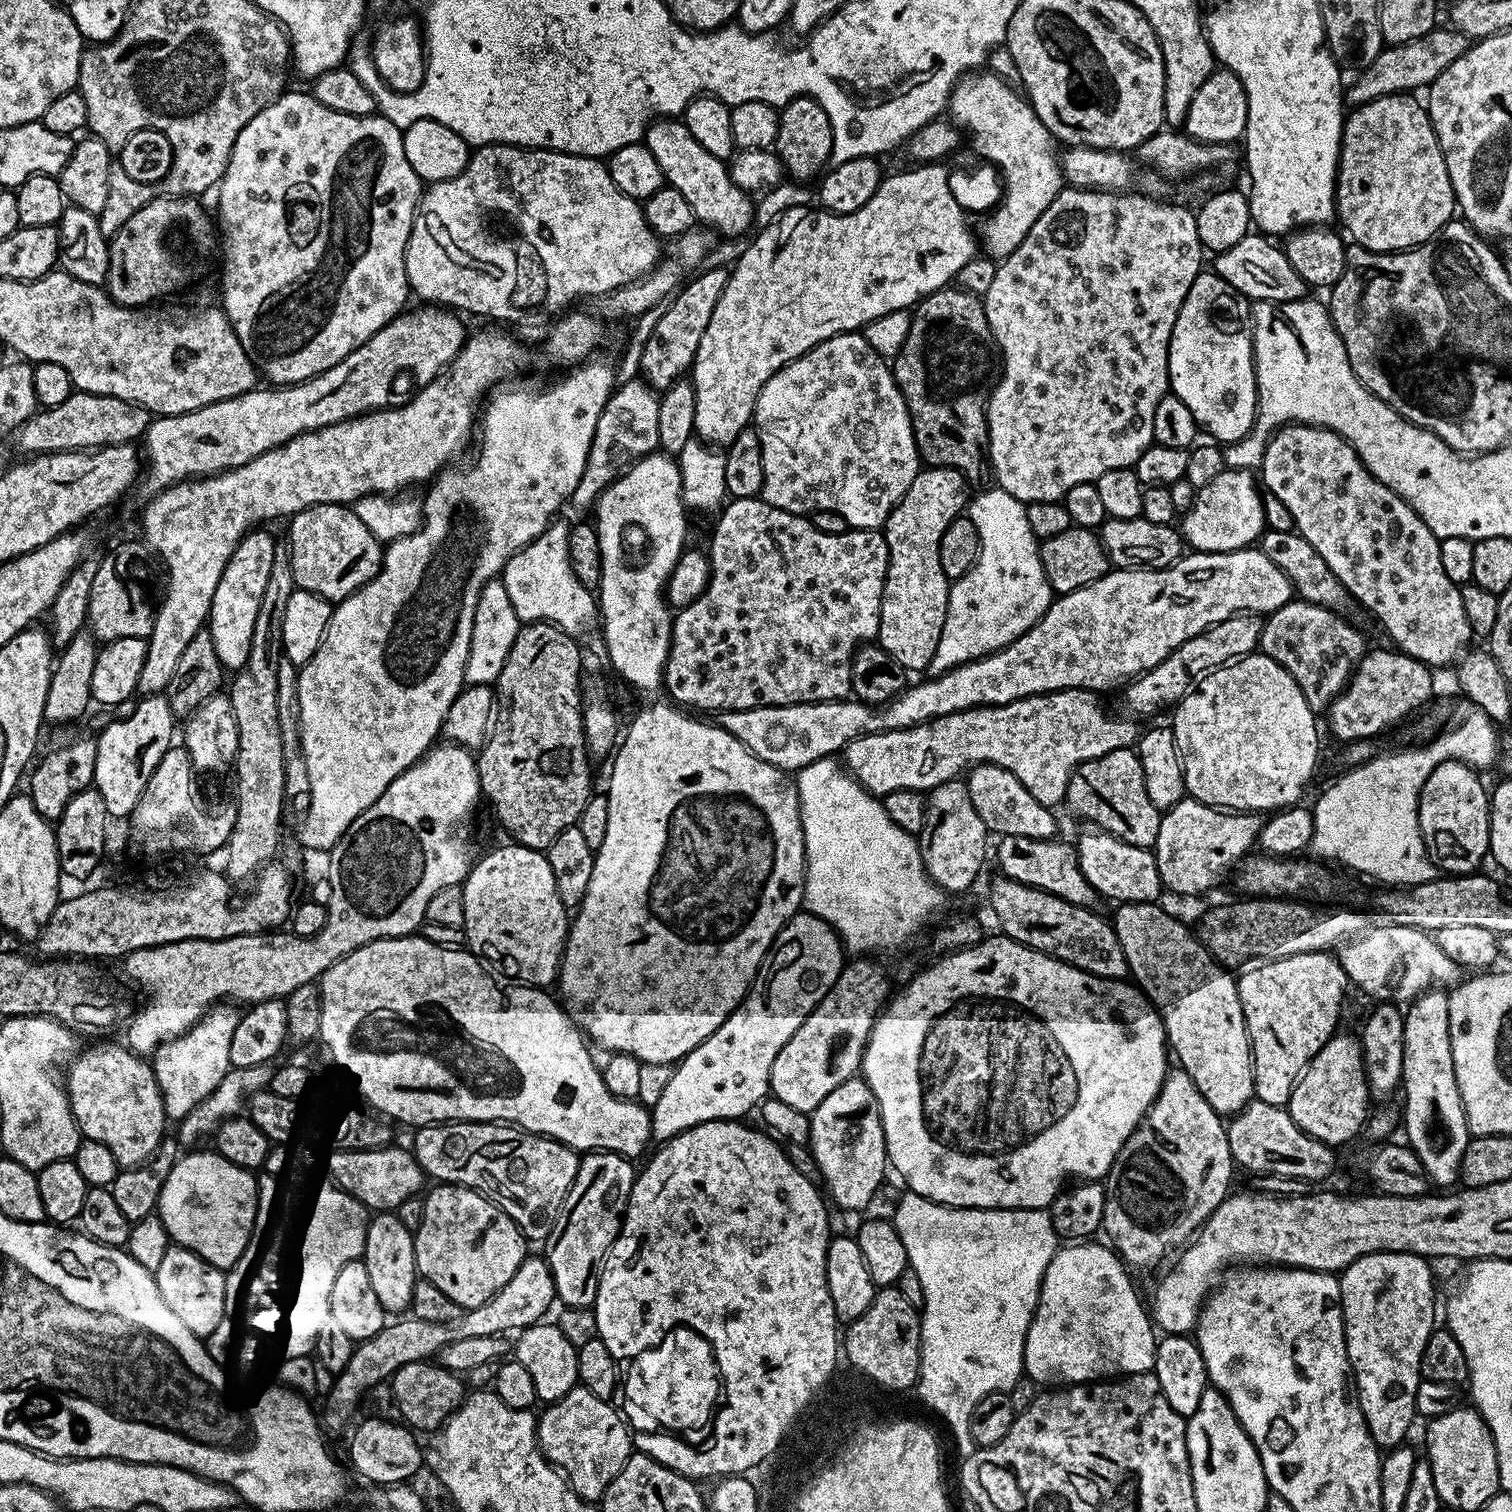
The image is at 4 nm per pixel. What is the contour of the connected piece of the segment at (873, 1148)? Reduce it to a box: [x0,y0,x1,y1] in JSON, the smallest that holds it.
[808,1078,890,1212]

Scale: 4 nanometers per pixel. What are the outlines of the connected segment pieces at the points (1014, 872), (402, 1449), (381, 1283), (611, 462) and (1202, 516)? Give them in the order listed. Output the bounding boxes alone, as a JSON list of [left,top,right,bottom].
[[994,836,1097,906],[348,1419,425,1486],[362,1211,418,1314],[570,379,660,509],[1182,468,1266,552]]

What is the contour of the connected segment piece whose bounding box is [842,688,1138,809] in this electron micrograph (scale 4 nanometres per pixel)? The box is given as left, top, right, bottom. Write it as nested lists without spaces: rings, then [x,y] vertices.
[[[1067,688],[1009,704],[967,708],[912,728],[859,736],[844,749],[842,760],[850,775],[877,798],[894,790],[934,789],[978,764],[1002,766],[1042,806],[1055,809],[1056,804],[1065,803],[1064,795],[1078,764],[1102,758],[1116,748],[1132,748],[1138,739],[1137,721],[1107,716],[1100,700],[1087,688]]]

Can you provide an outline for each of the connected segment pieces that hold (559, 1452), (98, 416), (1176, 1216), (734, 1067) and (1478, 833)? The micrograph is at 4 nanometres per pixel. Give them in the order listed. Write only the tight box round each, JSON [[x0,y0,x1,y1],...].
[[536,1386,634,1502],[18,390,150,454],[1102,1066,1234,1269],[650,914,846,1141],[1416,760,1490,876]]

